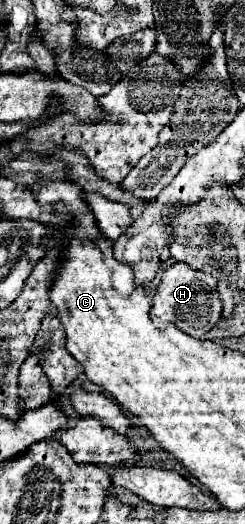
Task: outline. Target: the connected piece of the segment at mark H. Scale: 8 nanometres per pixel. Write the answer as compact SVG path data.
M176 262L162 272L150 310L150 318L158 328L164 328L168 322L172 322L188 336L204 338L204 334L208 334L208 330L212 330L212 326L220 320L220 314L222 314L222 302L218 298L214 276L190 268L184 262Z

